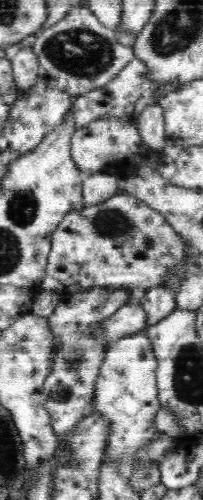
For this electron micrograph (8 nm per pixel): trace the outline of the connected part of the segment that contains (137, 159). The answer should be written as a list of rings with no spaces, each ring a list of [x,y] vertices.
[[[116,117],[98,118],[82,128],[75,127],[70,139],[69,151],[83,176],[108,171],[121,180],[126,180],[130,176],[142,178],[140,170],[144,170],[146,174],[156,174],[160,172],[160,162],[162,162],[161,151],[150,147],[150,144],[144,141],[136,122]]]

